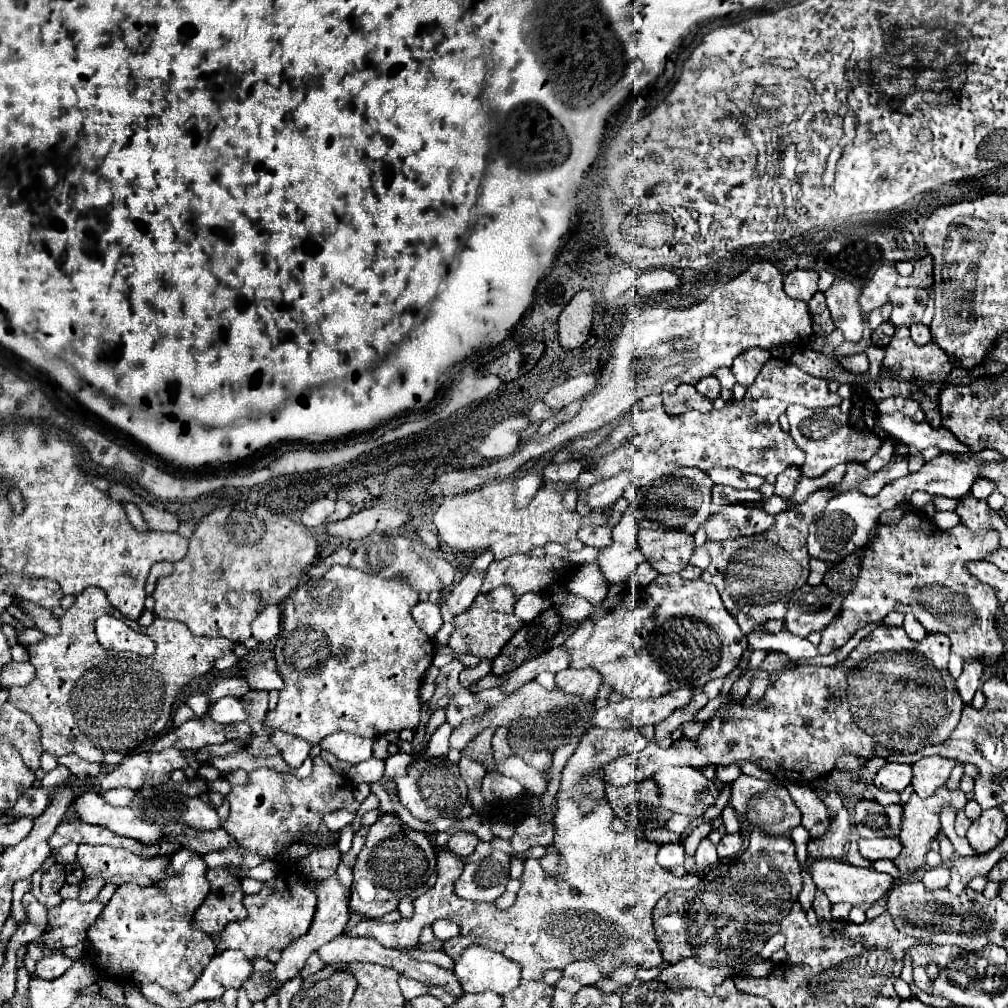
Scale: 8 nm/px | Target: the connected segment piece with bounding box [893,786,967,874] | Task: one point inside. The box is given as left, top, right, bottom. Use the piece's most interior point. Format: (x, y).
(920, 824)

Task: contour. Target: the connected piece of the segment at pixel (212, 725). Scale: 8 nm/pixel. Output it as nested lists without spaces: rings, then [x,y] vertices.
[[[205,714],[203,718],[185,722],[175,732],[163,734],[151,750],[169,748],[169,746],[173,746],[177,750],[201,750],[203,746],[223,744],[223,742],[227,742],[225,726],[217,724],[209,714]]]

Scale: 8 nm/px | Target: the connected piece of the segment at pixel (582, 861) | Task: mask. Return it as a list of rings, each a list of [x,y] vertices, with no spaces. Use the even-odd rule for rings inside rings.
[[[632,727],[628,729],[627,728],[626,729],[604,728],[603,730],[593,730],[593,732],[589,734],[589,736],[585,736],[585,738],[582,738],[581,744],[579,744],[579,746],[577,747],[577,750],[575,750],[575,754],[573,754],[573,756],[569,758],[569,762],[565,764],[565,768],[563,768],[563,776],[561,776],[561,788],[559,788],[561,792],[559,792],[559,804],[557,804],[559,808],[557,808],[557,816],[555,816],[555,820],[557,820],[557,826],[555,826],[555,828],[557,828],[557,830],[555,830],[555,836],[554,836],[554,841],[559,841],[557,842],[557,848],[559,848],[559,858],[561,858],[561,866],[563,866],[563,872],[565,872],[561,880],[555,880],[555,878],[549,878],[549,876],[545,876],[545,872],[543,872],[543,868],[539,866],[539,860],[535,860],[535,858],[529,858],[529,860],[525,860],[525,876],[521,876],[521,890],[519,890],[519,894],[517,894],[517,902],[515,902],[515,904],[513,904],[511,908],[507,908],[507,910],[499,910],[499,908],[497,908],[495,904],[487,904],[487,902],[469,902],[469,900],[463,900],[463,898],[459,898],[459,896],[455,896],[455,894],[453,894],[453,884],[455,884],[455,880],[457,880],[457,878],[461,876],[461,872],[463,872],[463,862],[461,862],[461,858],[459,858],[459,856],[455,856],[455,854],[451,854],[451,852],[447,852],[447,850],[443,850],[443,852],[439,852],[439,856],[437,856],[437,864],[439,864],[439,866],[437,866],[437,868],[439,868],[439,870],[437,870],[437,882],[435,882],[435,886],[433,886],[433,888],[429,888],[429,890],[427,890],[427,892],[425,892],[423,896],[419,896],[419,898],[417,898],[417,900],[413,902],[413,906],[415,906],[415,912],[413,912],[413,916],[411,916],[411,918],[407,919],[402,917],[399,921],[394,923],[383,923],[383,922],[379,922],[379,920],[373,920],[373,922],[357,922],[355,926],[351,926],[351,928],[347,928],[347,930],[345,930],[345,934],[347,934],[347,936],[351,936],[351,938],[353,938],[353,936],[363,936],[363,938],[375,938],[375,940],[377,940],[379,944],[382,944],[383,946],[385,946],[385,948],[394,948],[394,949],[400,950],[401,952],[406,952],[409,949],[415,949],[416,946],[419,944],[419,937],[421,934],[421,930],[424,928],[424,926],[431,925],[435,920],[437,920],[437,918],[447,918],[447,920],[453,920],[453,922],[455,922],[455,924],[458,924],[459,928],[461,928],[461,934],[459,934],[457,938],[451,938],[451,940],[447,940],[447,942],[445,942],[445,948],[443,948],[443,950],[445,950],[445,954],[447,954],[447,956],[459,956],[459,954],[461,954],[461,952],[463,952],[463,950],[465,950],[467,946],[471,946],[471,944],[479,944],[479,946],[487,946],[487,948],[491,948],[491,950],[495,950],[495,952],[499,952],[499,954],[503,954],[503,956],[507,956],[509,960],[515,960],[515,962],[517,962],[517,964],[521,966],[521,972],[523,972],[523,978],[525,978],[525,980],[541,980],[541,978],[543,978],[543,974],[545,974],[547,970],[551,970],[551,968],[559,968],[559,970],[563,970],[563,968],[565,968],[565,966],[567,966],[569,962],[577,962],[577,960],[593,960],[593,962],[597,962],[597,964],[601,966],[601,972],[603,972],[605,976],[609,976],[609,972],[613,970],[613,964],[615,964],[615,966],[619,966],[619,964],[629,964],[629,966],[635,966],[635,964],[637,964],[637,966],[643,966],[643,968],[657,968],[657,966],[661,966],[661,964],[663,964],[663,956],[661,956],[661,948],[659,948],[659,942],[657,942],[657,938],[655,938],[655,928],[653,928],[653,908],[655,908],[655,904],[657,904],[657,900],[659,900],[659,898],[661,898],[663,894],[667,894],[669,890],[675,890],[675,888],[685,888],[685,886],[687,886],[687,884],[683,884],[685,880],[683,880],[683,878],[675,878],[675,876],[673,876],[671,872],[667,872],[667,870],[661,870],[661,868],[659,868],[659,864],[657,864],[657,860],[655,860],[655,854],[657,854],[657,848],[659,848],[659,844],[653,844],[653,842],[647,842],[647,840],[643,840],[643,842],[641,842],[641,840],[637,840],[637,838],[635,838],[635,832],[623,832],[623,834],[619,834],[619,832],[615,832],[615,830],[611,828],[611,824],[613,824],[613,818],[615,818],[615,814],[611,812],[611,806],[609,806],[609,804],[599,804],[599,808],[595,808],[595,812],[591,812],[591,816],[583,816],[583,814],[579,812],[579,808],[577,808],[577,804],[575,804],[575,800],[579,800],[579,796],[583,796],[583,792],[587,792],[587,796],[605,796],[605,792],[603,792],[603,784],[605,784],[605,782],[603,782],[603,776],[601,776],[601,774],[599,774],[597,770],[603,770],[603,768],[605,768],[605,764],[609,764],[611,760],[615,760],[615,758],[619,758],[621,754],[631,754],[631,752],[641,752],[641,750],[643,750],[643,748],[645,748],[647,744],[649,744],[649,740],[647,740],[647,738],[645,738],[645,736],[643,736],[643,734],[639,732],[639,730],[635,730],[635,728],[632,728]],[[595,738],[601,738],[601,740],[603,740],[603,744],[605,744],[605,750],[603,750],[603,752],[599,752],[599,754],[595,752],[595,744],[599,742],[599,739],[596,739],[593,746],[593,740],[595,740]],[[579,776],[583,776],[583,784],[585,784],[585,788],[583,788],[583,790],[579,790],[579,792],[575,792],[575,780],[577,780]]]

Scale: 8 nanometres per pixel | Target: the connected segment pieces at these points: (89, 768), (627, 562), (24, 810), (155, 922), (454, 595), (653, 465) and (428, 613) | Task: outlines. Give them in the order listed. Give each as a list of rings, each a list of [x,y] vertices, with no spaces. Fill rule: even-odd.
[[[65,754],[65,756],[59,756],[57,762],[61,766],[67,766],[73,776],[77,778],[87,778],[87,776],[97,776],[101,772],[101,764],[93,764],[93,762],[87,762],[79,756],[73,756],[73,754]]]
[[[627,510],[621,522],[613,528],[611,548],[603,548],[599,552],[597,564],[601,566],[603,576],[611,584],[625,582],[629,576],[637,572],[637,566],[645,562],[643,554],[639,552],[639,540],[635,540],[635,532],[637,532],[637,522],[631,510]]]
[[[29,788],[27,792],[23,792],[23,796],[17,800],[15,808],[9,810],[9,814],[15,816],[31,816],[37,818],[45,812],[45,808],[51,804],[51,796],[49,792],[45,792],[43,788]]]
[[[175,852],[171,858],[173,874],[161,880],[155,886],[139,886],[139,884],[123,884],[115,890],[109,900],[103,916],[87,930],[87,942],[95,948],[95,966],[117,984],[133,984],[143,986],[157,982],[161,988],[169,992],[183,992],[191,988],[201,974],[201,970],[215,956],[213,938],[201,928],[193,926],[195,910],[205,902],[209,894],[209,882],[205,878],[207,866],[197,852]]]
[[[469,572],[457,586],[453,586],[449,598],[447,598],[447,604],[449,604],[449,610],[453,616],[457,614],[463,614],[463,610],[469,610],[477,592],[479,592],[479,586],[481,586],[481,580],[483,580],[483,574],[473,574]]]
[[[769,358],[757,380],[747,388],[745,398],[733,406],[711,410],[707,414],[685,412],[677,416],[669,416],[663,406],[631,412],[607,438],[607,442],[617,444],[617,448],[605,456],[593,458],[591,472],[611,478],[623,470],[633,470],[637,478],[635,486],[647,486],[657,478],[671,476],[673,470],[681,466],[695,466],[699,470],[725,466],[763,478],[769,474],[777,476],[787,466],[799,466],[805,460],[803,450],[795,446],[791,436],[783,432],[777,422],[779,414],[791,404],[809,408],[839,406],[841,398],[837,392],[829,392],[823,378],[803,372],[789,360]]]
[[[419,602],[413,610],[413,620],[417,622],[417,626],[429,636],[433,638],[441,626],[443,626],[443,620],[441,620],[441,612],[439,612],[439,606],[437,604],[431,604],[431,602]]]

